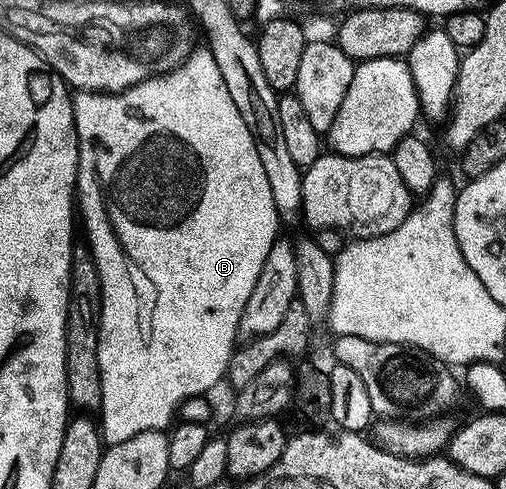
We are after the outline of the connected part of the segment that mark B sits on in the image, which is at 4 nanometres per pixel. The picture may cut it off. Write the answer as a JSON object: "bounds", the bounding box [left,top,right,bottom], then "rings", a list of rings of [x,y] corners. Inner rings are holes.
{"bounds":[74,49,281,447],"rings":[[[199,49],[195,54],[175,71],[170,71],[168,75],[160,75],[158,79],[151,79],[148,83],[139,84],[136,87],[129,88],[128,91],[119,94],[95,94],[93,92],[80,91],[74,96],[75,105],[75,128],[79,138],[79,185],[77,188],[77,211],[81,216],[81,223],[87,226],[86,238],[89,240],[90,247],[94,251],[96,265],[99,267],[100,281],[103,286],[102,311],[99,315],[99,357],[100,373],[103,378],[103,408],[101,410],[101,432],[102,437],[111,447],[121,445],[141,433],[150,431],[166,432],[168,428],[176,422],[180,414],[182,405],[187,399],[201,398],[210,396],[210,391],[220,382],[221,384],[227,378],[227,367],[231,364],[231,357],[237,350],[237,340],[239,339],[239,326],[241,317],[245,313],[245,305],[249,305],[249,297],[261,277],[261,269],[265,269],[265,261],[269,253],[275,248],[277,240],[280,238],[281,222],[279,219],[277,205],[273,201],[273,190],[269,187],[269,180],[265,175],[264,166],[261,165],[260,154],[257,153],[257,146],[254,144],[253,133],[249,131],[249,126],[245,123],[241,113],[237,109],[237,104],[233,97],[229,97],[229,85],[225,85],[225,77],[221,77],[221,69],[217,69],[217,61],[213,58],[210,50]],[[224,103],[227,111],[222,111],[219,106]]]}

